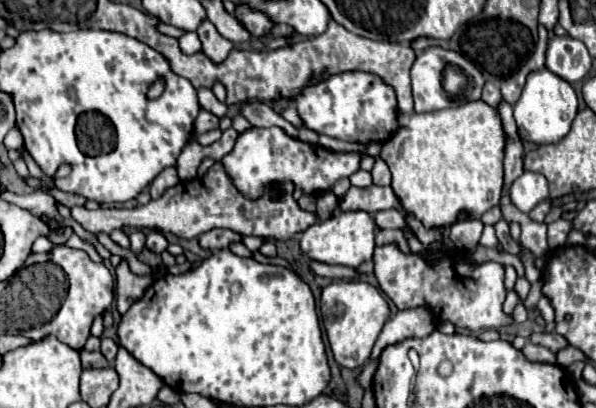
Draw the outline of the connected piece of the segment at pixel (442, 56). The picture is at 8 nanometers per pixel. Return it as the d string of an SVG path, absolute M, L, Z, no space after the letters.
M441 47L425 49L411 67L411 83L413 83L413 99L415 99L415 113L437 111L451 107L449 95L445 93L441 81L443 71L447 65L459 67L463 73L469 75L471 81L483 81L481 71L457 51L447 51Z

